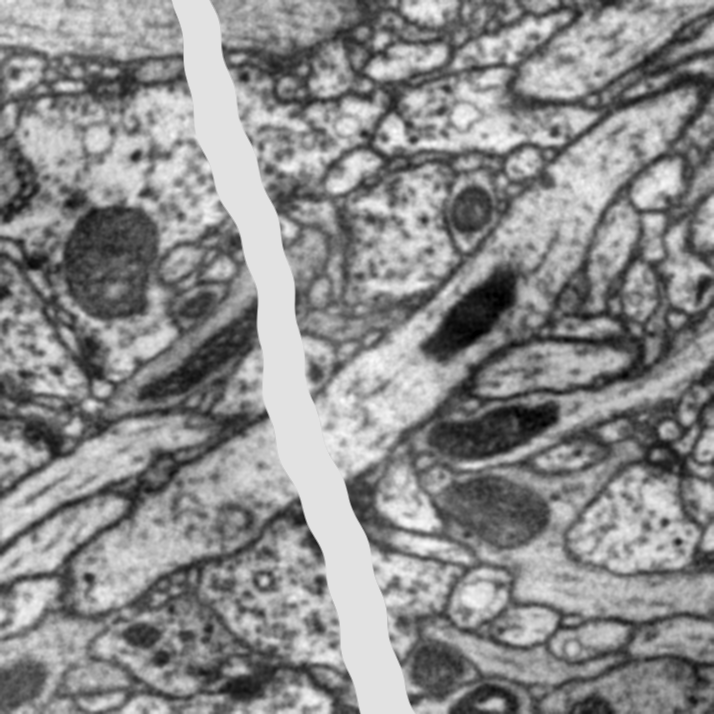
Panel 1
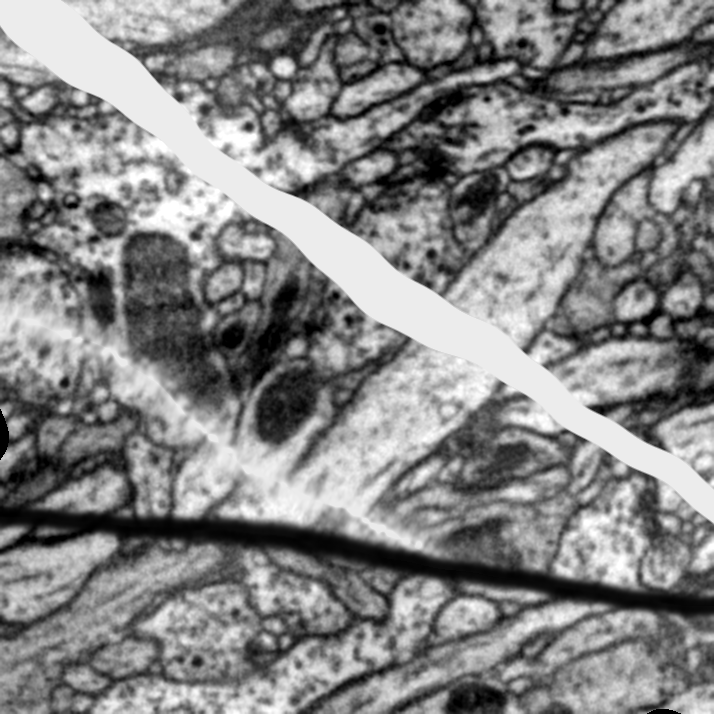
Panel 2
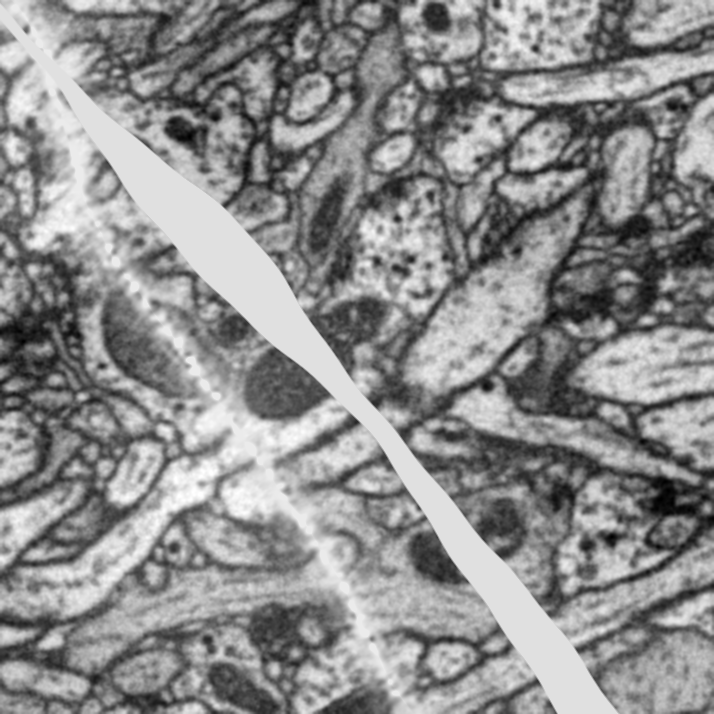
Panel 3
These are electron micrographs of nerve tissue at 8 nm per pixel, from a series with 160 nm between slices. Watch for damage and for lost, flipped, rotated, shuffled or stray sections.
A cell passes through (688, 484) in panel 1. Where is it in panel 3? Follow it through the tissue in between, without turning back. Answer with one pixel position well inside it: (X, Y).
(673, 530)

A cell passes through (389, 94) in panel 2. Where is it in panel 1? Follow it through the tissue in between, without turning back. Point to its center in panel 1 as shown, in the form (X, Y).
(400, 61)

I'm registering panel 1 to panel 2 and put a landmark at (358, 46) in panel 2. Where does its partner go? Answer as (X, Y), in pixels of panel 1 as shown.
(365, 34)

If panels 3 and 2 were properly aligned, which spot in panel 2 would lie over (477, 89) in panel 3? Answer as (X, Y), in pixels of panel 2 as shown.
(471, 101)

